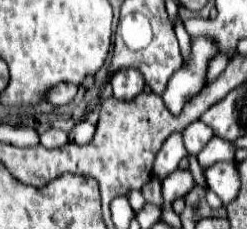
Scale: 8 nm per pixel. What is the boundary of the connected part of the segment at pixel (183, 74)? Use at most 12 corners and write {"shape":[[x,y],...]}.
{"shape":[[192,39],[192,59],[170,77],[162,95],[170,111],[204,87],[210,39]]}

